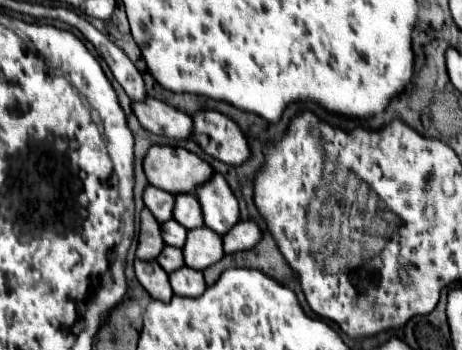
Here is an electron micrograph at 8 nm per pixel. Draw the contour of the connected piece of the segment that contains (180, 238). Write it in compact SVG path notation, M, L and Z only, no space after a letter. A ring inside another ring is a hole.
M171 219L171 221L161 225L161 237L163 237L165 245L181 249L185 245L185 239L187 239L187 229L181 229L181 225L175 219Z

